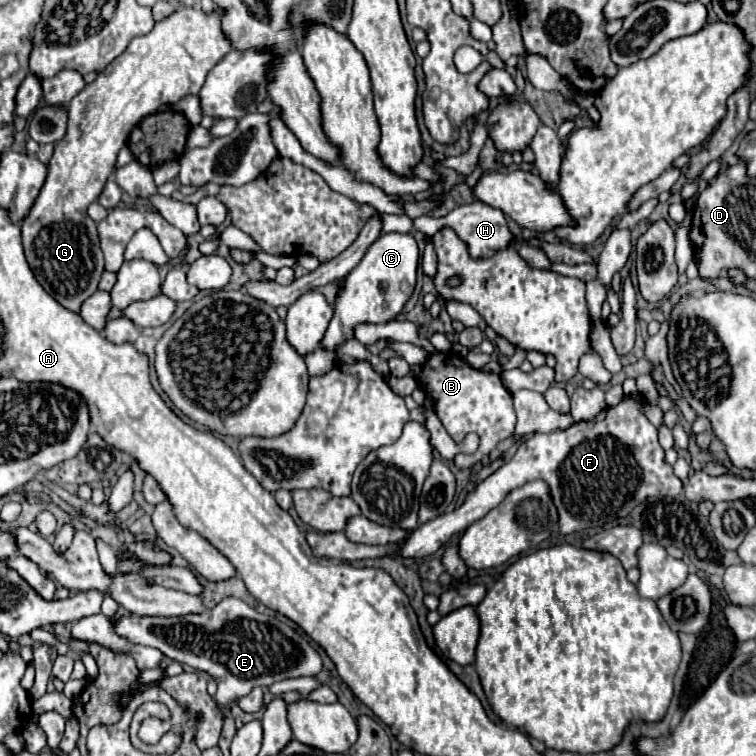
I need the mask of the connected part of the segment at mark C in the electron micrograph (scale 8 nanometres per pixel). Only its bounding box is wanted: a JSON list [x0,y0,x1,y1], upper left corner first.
[320,232,418,350]

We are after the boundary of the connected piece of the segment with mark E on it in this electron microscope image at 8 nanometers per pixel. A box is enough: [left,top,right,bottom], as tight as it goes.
[114,598,322,706]

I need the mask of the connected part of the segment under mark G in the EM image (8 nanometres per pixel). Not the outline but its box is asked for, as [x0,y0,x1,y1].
[22,6,232,312]

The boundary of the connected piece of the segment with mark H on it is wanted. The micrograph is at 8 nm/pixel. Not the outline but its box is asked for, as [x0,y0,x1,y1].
[414,202,520,258]

